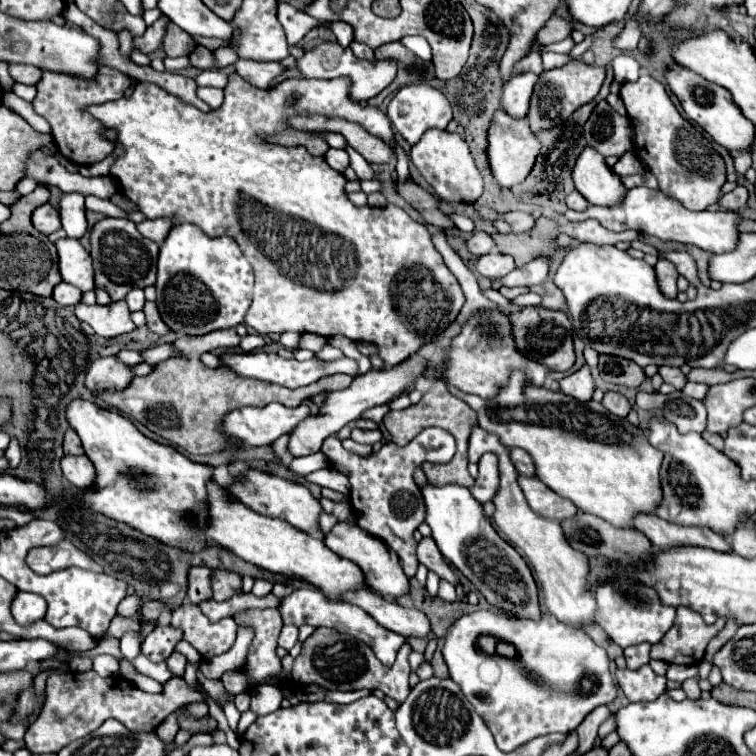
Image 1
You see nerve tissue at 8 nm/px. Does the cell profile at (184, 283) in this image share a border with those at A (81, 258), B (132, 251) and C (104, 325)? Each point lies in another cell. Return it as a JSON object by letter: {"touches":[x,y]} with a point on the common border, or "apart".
{"A":"apart","B":{"touches":[156,264]},"C":"apart"}

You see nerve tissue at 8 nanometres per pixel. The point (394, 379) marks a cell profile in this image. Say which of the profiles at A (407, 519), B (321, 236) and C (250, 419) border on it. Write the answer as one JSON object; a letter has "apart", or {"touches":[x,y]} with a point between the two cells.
{"A":{"touches":[324,440]},"B":{"touches":[402,361]},"C":{"touches":[299,422]}}

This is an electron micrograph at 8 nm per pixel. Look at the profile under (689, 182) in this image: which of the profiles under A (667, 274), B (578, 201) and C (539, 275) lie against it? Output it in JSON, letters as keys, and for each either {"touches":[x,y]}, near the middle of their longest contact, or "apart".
{"A":"apart","B":"apart","C":"apart"}

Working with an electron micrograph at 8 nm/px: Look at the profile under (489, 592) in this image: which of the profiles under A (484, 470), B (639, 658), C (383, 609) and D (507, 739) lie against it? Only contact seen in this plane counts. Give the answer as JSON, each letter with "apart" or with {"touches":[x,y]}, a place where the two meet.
{"A":{"touches":[475,497]},"B":"apart","C":"apart","D":{"touches":[523,618]}}

